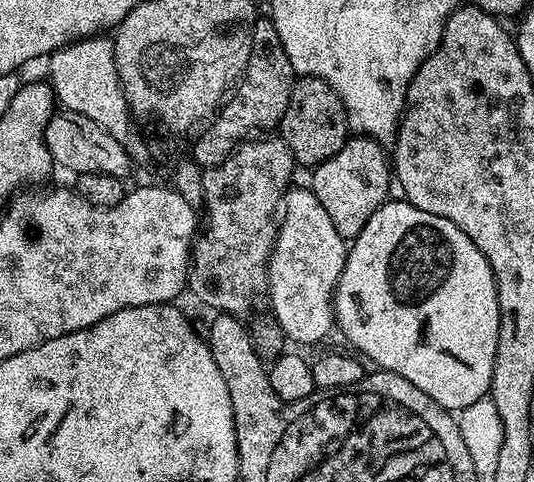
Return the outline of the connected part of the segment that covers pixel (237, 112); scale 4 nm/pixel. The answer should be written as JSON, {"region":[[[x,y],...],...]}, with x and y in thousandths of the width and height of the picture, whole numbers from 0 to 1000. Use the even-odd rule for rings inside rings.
{"region":[[[504,33],[478,35],[472,58],[472,91],[459,147],[444,172],[442,185],[414,214],[412,226],[391,247],[386,272],[363,295],[360,328],[375,346],[408,344],[438,317],[438,305],[466,288],[481,270],[506,270],[522,259],[539,224],[554,156],[532,91],[524,91],[524,73],[517,68],[517,50]]]}

